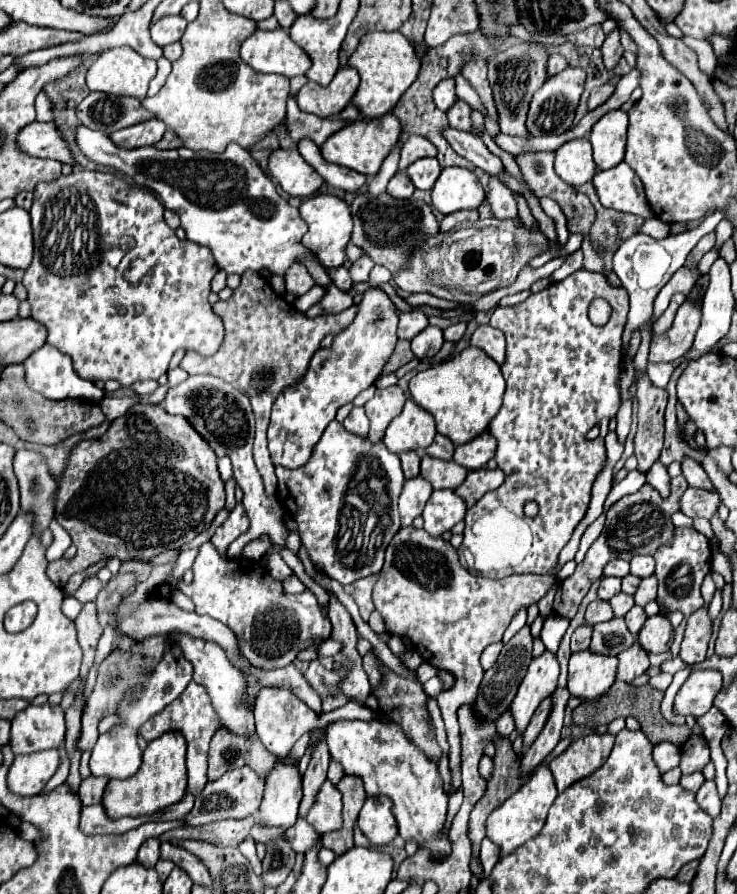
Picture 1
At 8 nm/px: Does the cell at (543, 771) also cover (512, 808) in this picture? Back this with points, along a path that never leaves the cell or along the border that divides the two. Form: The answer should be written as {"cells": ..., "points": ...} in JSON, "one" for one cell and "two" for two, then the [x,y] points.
{"cells":"one","points":[[533,797]]}

